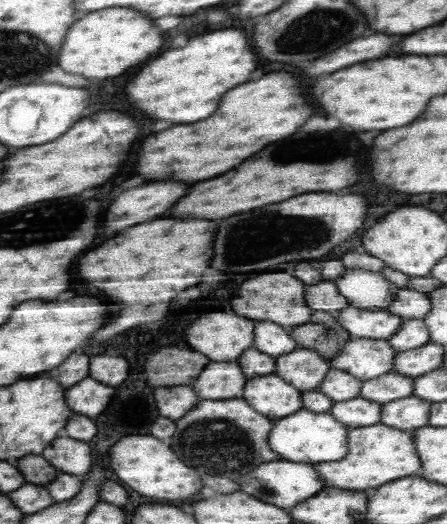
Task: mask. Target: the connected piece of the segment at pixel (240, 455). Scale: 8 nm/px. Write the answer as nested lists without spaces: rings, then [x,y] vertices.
[[[243,399],[199,401],[199,405],[195,405],[195,409],[175,425],[171,445],[183,453],[183,461],[187,461],[187,465],[199,467],[201,473],[236,480],[263,462],[281,459],[267,443],[267,435],[274,429],[273,421],[251,409]]]

